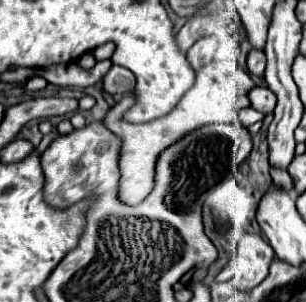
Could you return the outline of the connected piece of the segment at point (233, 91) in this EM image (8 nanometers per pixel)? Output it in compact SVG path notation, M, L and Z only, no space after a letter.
M213 61L209 65L203 65L197 71L195 85L181 97L177 107L167 117L161 117L161 119L155 119L149 123L141 123L141 125L125 123L121 119L125 109L129 109L135 101L133 95L121 97L103 117L103 125L121 139L119 201L125 205L139 205L141 201L145 201L155 185L155 165L157 165L159 155L167 147L171 147L173 143L183 139L187 133L191 133L203 125L209 125L209 123L225 123L229 115L233 115L235 111L239 111L243 107L249 107L251 103L249 103L247 95L253 87L255 87L255 81L237 63Z

